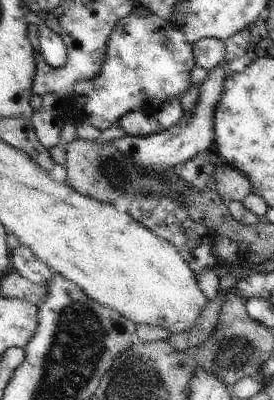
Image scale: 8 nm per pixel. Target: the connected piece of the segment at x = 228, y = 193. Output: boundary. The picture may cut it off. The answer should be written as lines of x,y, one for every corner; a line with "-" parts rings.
222,160
218,161
215,181
216,191
227,205
233,201
243,201
251,193
250,181
238,169

